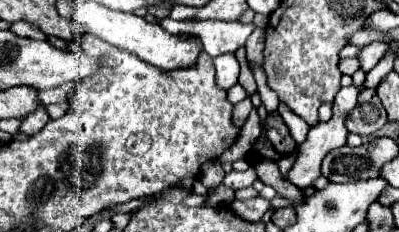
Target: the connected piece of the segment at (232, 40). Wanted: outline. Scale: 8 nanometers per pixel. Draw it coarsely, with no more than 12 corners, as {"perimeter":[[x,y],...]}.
{"perimeter":[[159,22],[171,34],[197,36],[217,58],[237,52],[257,28],[241,22]]}

